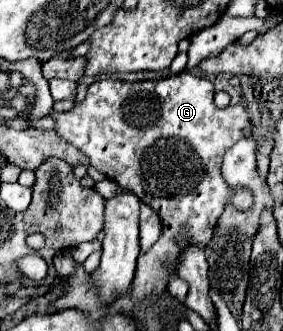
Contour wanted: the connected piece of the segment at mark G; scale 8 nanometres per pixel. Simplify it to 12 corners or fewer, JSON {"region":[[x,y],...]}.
{"region":[[191,69],[101,79],[57,133],[151,205],[159,241],[137,259],[137,305],[167,289],[189,233],[205,249],[221,177],[251,137]]}

